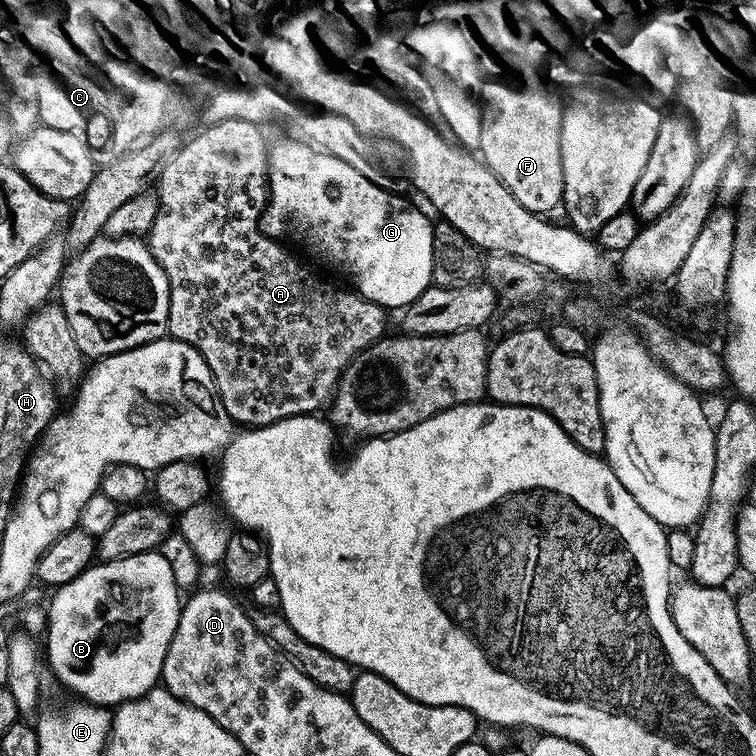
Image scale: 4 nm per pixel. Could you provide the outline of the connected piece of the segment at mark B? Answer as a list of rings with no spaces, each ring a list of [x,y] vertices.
[[[160,551],[143,552],[142,554],[134,554],[130,558],[122,558],[121,560],[105,560],[93,563],[91,566],[85,568],[82,574],[78,574],[78,578],[66,582],[62,587],[55,589],[51,595],[52,601],[46,604],[48,614],[48,626],[46,629],[48,660],[46,656],[46,664],[47,667],[48,664],[52,667],[53,674],[76,695],[73,697],[79,698],[81,701],[89,704],[119,706],[127,700],[136,700],[140,696],[146,695],[151,688],[155,688],[161,683],[162,677],[160,671],[164,665],[166,650],[170,646],[170,642],[174,638],[174,630],[178,626],[178,618],[180,617],[180,609],[182,607],[182,592],[176,586],[173,571],[170,570],[169,563],[166,562],[166,558],[162,556]]]

